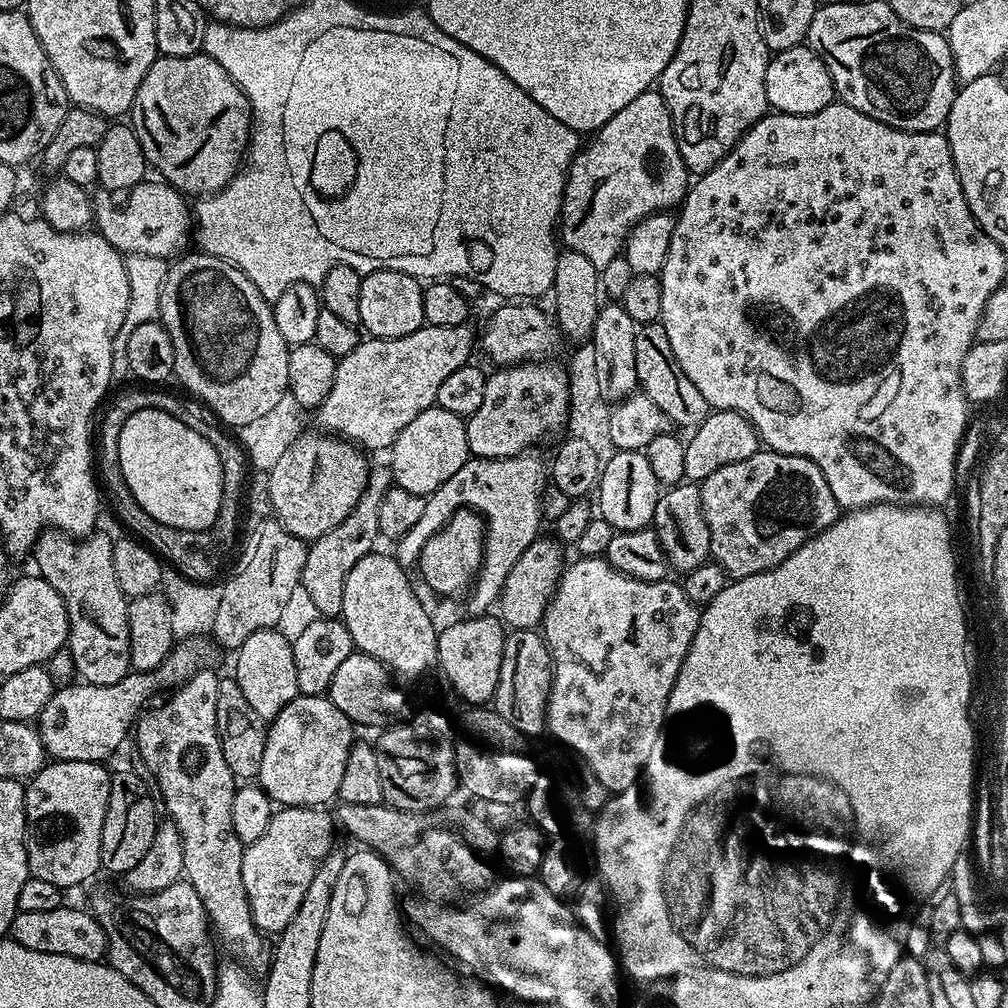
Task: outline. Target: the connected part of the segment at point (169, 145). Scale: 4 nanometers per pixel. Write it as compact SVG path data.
M157 55L138 86L130 123L142 142L145 160L160 171L159 179L181 194L204 198L226 187L236 175L252 134L252 111L244 91L214 58Z

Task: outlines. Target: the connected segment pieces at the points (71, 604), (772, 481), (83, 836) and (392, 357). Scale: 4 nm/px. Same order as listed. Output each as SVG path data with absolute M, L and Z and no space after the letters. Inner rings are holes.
M46 528L36 539L34 557L36 556L35 571L54 590L62 594L62 602L66 602L68 611L68 642L66 652L72 655L72 664L81 681L86 684L110 686L121 680L126 674L128 660L128 602L122 586L118 586L118 578L114 574L114 540L101 530L77 538L59 528Z
M771 450L714 470L700 484L700 493L706 526L710 526L711 559L732 578L786 562L794 550L838 519L838 505L822 470L801 456Z
M58 760L55 762L45 763L44 767L27 781L24 790L24 813L28 821L24 827L26 839L26 854L28 855L28 870L34 878L42 878L45 882L54 882L62 890L69 890L75 884L80 884L83 880L91 878L95 872L101 871L100 866L100 843L102 842L102 822L106 818L106 806L110 802L110 782L112 781L109 769L104 769L103 763L95 764L94 762L74 762L73 760Z
M465 322L454 326L427 325L414 334L406 334L402 338L390 338L389 340L377 340L375 338L361 339L350 350L350 354L339 357L336 362L334 374L334 386L330 386L330 394L320 407L315 409L314 416L321 429L329 434L335 434L351 440L361 449L384 448L391 449L392 443L422 414L422 410L433 407L438 398L438 386L446 382L449 374L454 374L463 364L473 359L472 347L478 344L478 336L472 333L471 323Z

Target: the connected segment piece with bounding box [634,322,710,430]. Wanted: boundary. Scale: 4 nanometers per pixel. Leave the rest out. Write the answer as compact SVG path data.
M659 322L641 324L636 329L634 338L634 354L637 358L637 385L639 391L666 414L673 425L681 424L685 430L696 428L709 414L706 398L698 391L698 386L686 378L686 370L678 366L678 358L674 358L674 350L670 350L670 338L666 338L666 330Z

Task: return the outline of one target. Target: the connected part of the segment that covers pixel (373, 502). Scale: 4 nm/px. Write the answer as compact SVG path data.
M373 465L369 469L366 490L362 492L358 504L333 530L314 541L307 547L307 558L301 572L301 583L310 591L310 600L313 606L323 617L339 617L342 608L342 590L345 588L345 575L350 572L355 562L376 547L376 540L380 538L378 526L378 511L386 490L393 487L392 470L389 465Z

